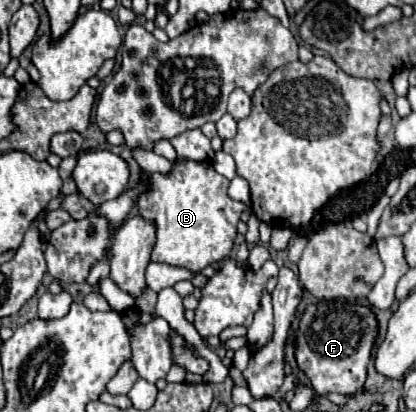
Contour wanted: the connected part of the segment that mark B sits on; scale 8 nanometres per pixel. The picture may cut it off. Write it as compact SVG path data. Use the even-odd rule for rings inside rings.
M178 157L178 161L172 165L172 171L170 171L170 173L148 173L148 171L146 171L146 175L150 175L150 191L146 191L146 195L140 195L140 197L138 197L138 213L140 213L140 217L144 217L146 221L154 223L154 227L156 227L156 245L154 245L154 249L152 249L152 261L156 261L156 263L170 263L170 265L174 265L174 267L182 267L182 269L188 269L188 271L192 271L192 273L198 273L198 271L202 271L206 265L212 265L212 263L216 263L216 261L222 261L222 259L230 257L232 245L234 245L234 237L236 237L236 225L238 225L238 221L240 221L242 211L248 211L250 207L248 207L246 203L238 203L238 201L234 201L234 199L228 197L226 189L228 189L228 183L230 183L230 181L228 181L226 177L220 177L220 175L214 171L214 167L212 167L210 161L198 161L198 163L194 163L192 159L180 159L180 157Z

